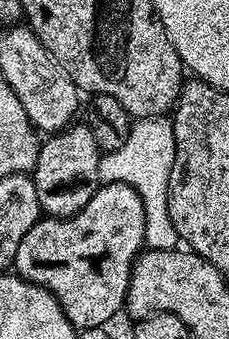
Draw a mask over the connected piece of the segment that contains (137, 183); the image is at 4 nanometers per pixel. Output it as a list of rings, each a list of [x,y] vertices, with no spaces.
[[[167,116],[158,118],[140,118],[134,123],[121,148],[104,153],[99,159],[99,176],[104,183],[123,182],[133,187],[145,208],[148,250],[174,250],[181,239],[167,207],[167,185],[174,162],[174,128],[172,119]]]

